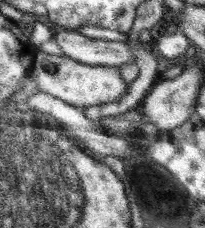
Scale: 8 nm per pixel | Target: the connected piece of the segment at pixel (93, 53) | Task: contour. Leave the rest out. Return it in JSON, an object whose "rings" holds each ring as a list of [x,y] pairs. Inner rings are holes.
{"rings":[[[64,27],[52,36],[62,48],[64,56],[75,59],[80,63],[97,66],[119,66],[128,62],[139,63],[139,60],[135,59],[132,50],[124,42],[94,39],[84,36],[77,30],[66,31]]]}

